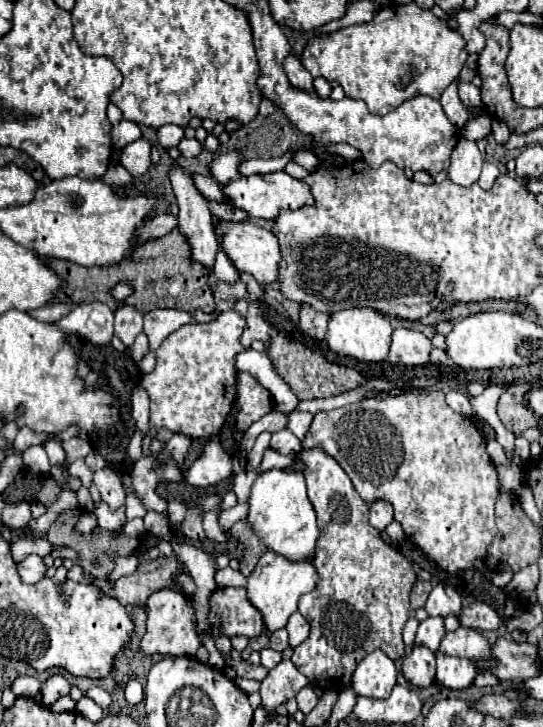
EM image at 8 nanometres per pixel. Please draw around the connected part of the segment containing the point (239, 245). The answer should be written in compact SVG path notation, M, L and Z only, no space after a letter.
M218 220L218 224L214 226L214 232L216 232L216 242L220 246L220 250L230 258L230 262L240 270L240 272L246 272L250 276L256 278L258 284L270 284L270 282L276 282L278 278L278 264L280 264L280 246L278 246L278 240L276 236L266 230L266 228L260 228L258 224L252 224L248 220L242 220L242 222L232 222L232 220Z

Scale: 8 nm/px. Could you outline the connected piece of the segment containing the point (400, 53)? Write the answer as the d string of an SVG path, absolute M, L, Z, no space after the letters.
M410 2L406 6L394 4L390 8L378 10L372 22L354 24L326 36L312 36L304 46L300 62L314 78L324 76L326 80L336 80L348 98L364 100L370 114L384 116L418 94L440 98L444 88L458 78L466 58L468 54L464 52L464 38L460 32L450 28L444 20L436 18L430 10L422 10Z

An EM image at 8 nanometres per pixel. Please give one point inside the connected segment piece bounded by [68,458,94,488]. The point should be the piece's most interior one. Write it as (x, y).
(79, 468)

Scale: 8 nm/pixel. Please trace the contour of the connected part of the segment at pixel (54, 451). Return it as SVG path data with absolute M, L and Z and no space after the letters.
M48 440L44 448L46 448L46 452L48 452L50 464L62 464L62 462L66 462L66 452L64 452L64 448L62 448L60 442Z

